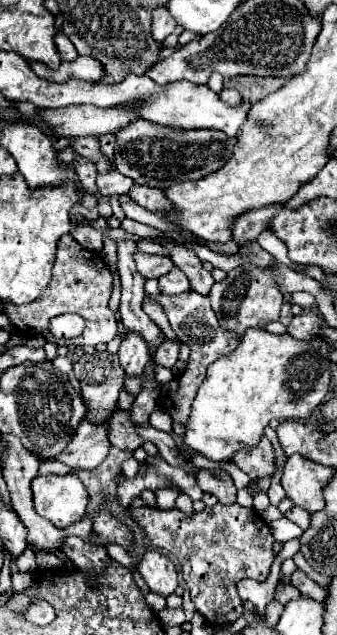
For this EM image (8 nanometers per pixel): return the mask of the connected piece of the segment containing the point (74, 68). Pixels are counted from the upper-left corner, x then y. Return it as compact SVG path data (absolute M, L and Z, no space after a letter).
M77 56L77 60L73 62L61 62L61 66L57 70L51 70L47 66L43 66L41 62L33 62L31 64L33 72L49 82L67 82L71 78L77 80L99 80L105 70L101 68L101 62L93 60L93 58L85 58L85 56Z

